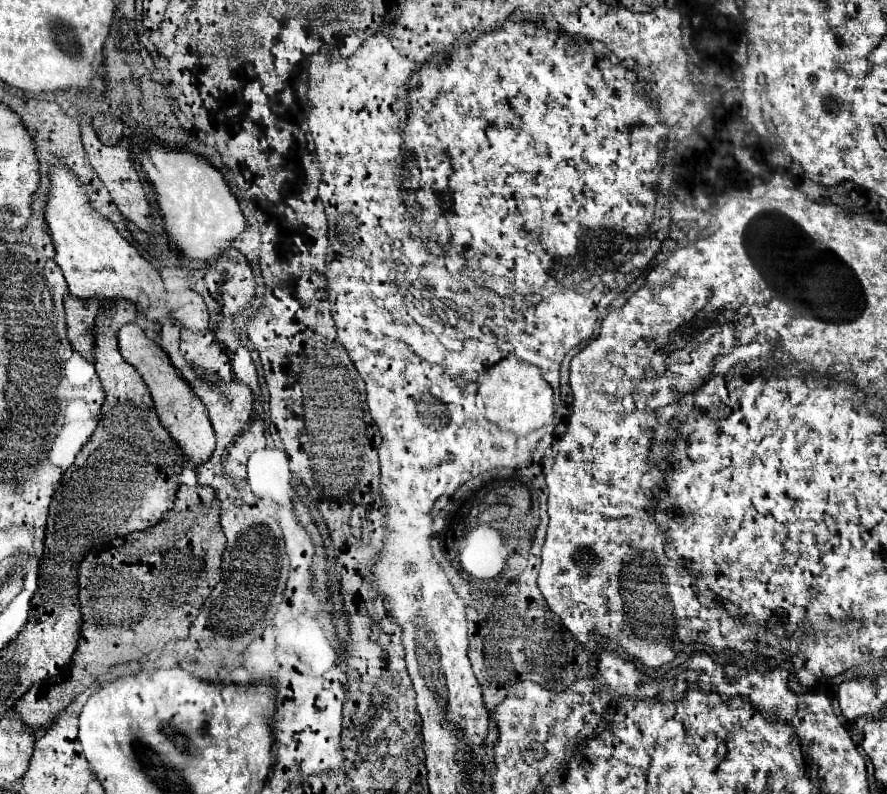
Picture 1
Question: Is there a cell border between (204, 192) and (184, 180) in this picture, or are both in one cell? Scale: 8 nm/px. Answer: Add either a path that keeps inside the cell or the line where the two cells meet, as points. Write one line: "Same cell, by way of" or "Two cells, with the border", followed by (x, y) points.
Same cell, by way of (194, 187)

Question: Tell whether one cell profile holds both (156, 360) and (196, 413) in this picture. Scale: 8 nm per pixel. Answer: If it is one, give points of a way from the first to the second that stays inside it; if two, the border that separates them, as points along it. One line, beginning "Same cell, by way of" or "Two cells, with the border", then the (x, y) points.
Same cell, by way of (188, 421)

